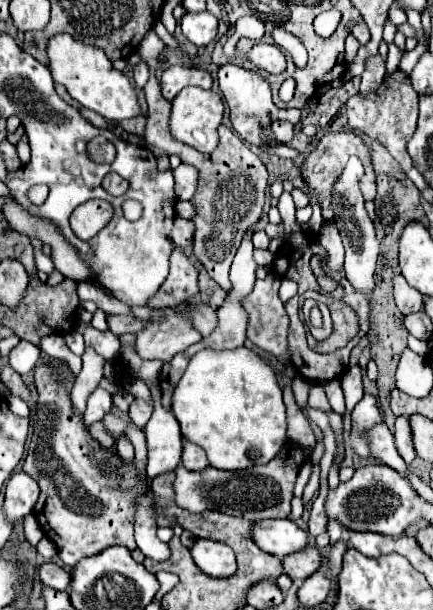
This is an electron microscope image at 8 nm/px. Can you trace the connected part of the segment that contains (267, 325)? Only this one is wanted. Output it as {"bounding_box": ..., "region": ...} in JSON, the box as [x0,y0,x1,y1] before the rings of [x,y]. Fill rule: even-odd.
{"bounding_box":[242,272,290,363],"region":[[[270,272],[265,279],[257,279],[252,289],[252,293],[242,299],[244,311],[248,313],[248,329],[246,329],[246,337],[260,349],[272,353],[274,357],[278,357],[278,361],[282,363],[290,363],[288,357],[288,347],[286,347],[286,331],[288,331],[288,315],[284,311],[284,303],[278,297],[278,289],[280,289],[282,279]]]}

